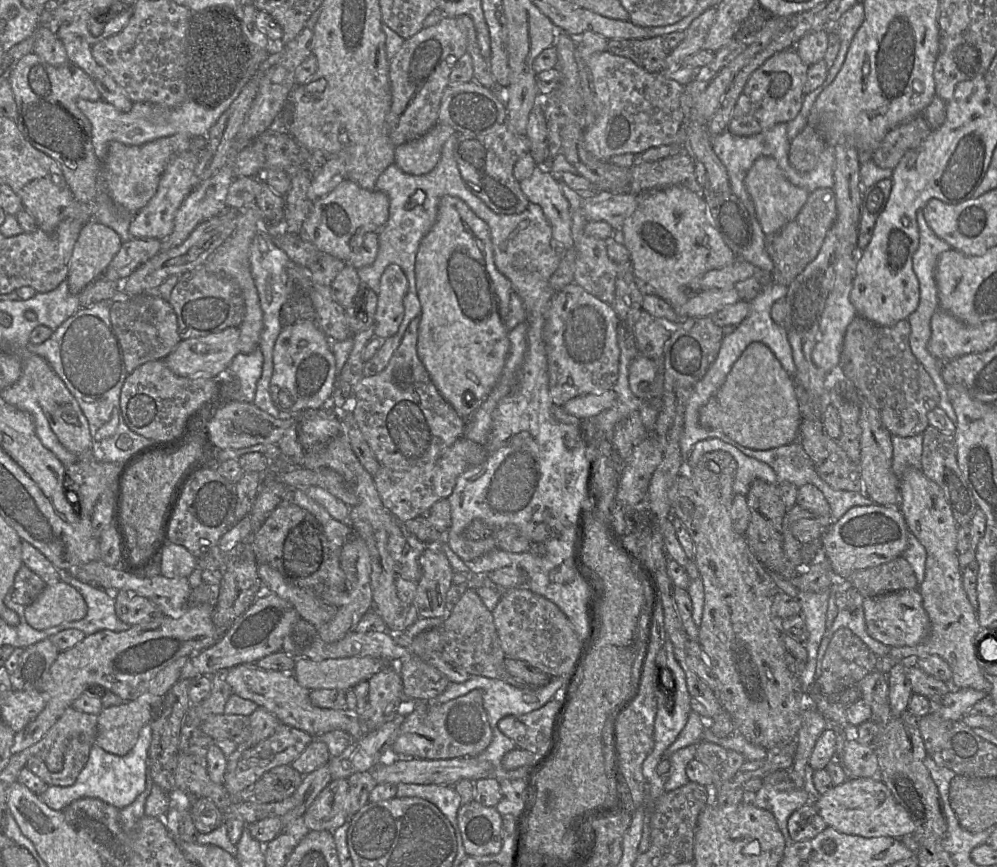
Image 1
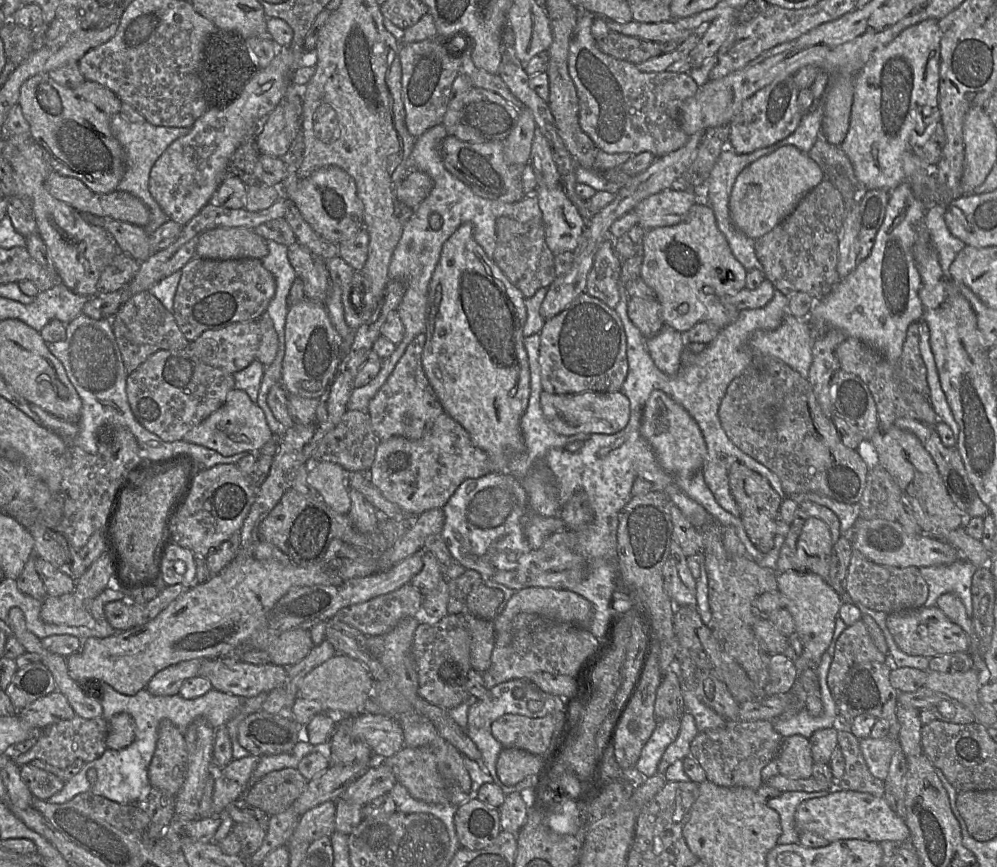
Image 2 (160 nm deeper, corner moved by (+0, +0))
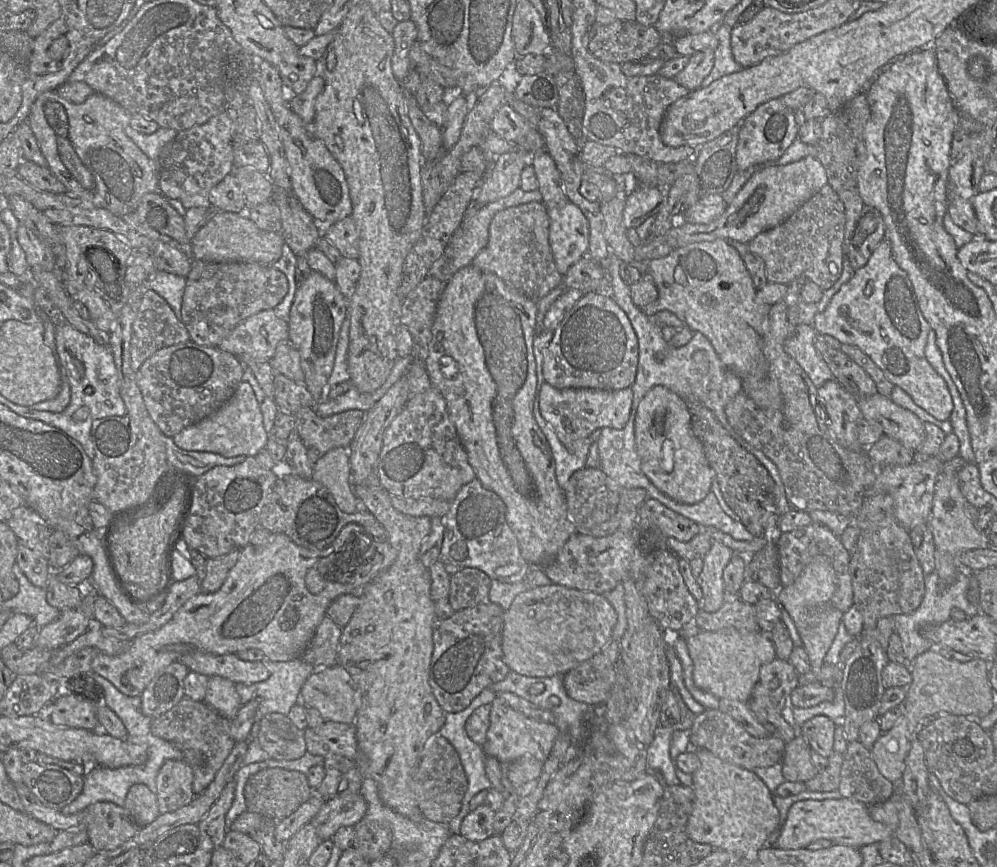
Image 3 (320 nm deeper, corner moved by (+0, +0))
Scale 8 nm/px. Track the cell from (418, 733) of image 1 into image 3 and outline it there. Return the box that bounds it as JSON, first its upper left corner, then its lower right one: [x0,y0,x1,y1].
[305,722,359,760]

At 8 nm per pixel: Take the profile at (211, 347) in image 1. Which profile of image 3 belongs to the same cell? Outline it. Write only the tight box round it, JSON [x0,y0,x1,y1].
[218,310,289,361]

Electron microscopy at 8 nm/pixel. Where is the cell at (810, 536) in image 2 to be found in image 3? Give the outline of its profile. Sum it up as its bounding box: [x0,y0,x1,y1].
[775,555,843,673]

